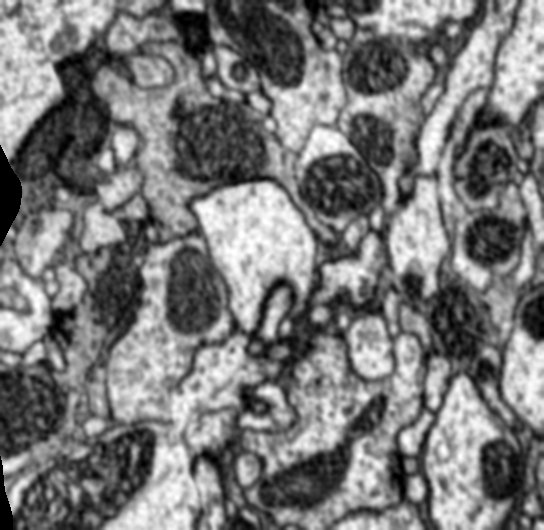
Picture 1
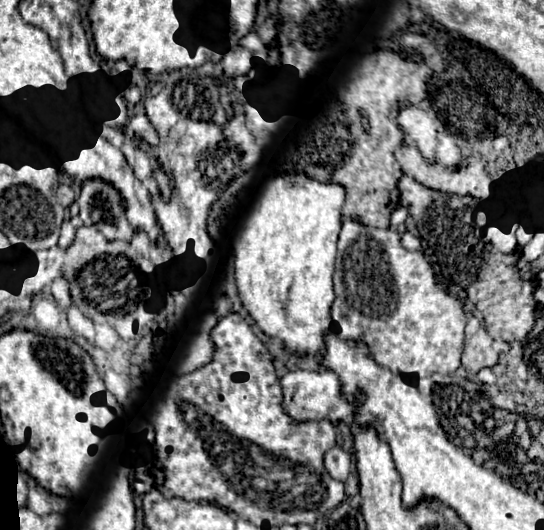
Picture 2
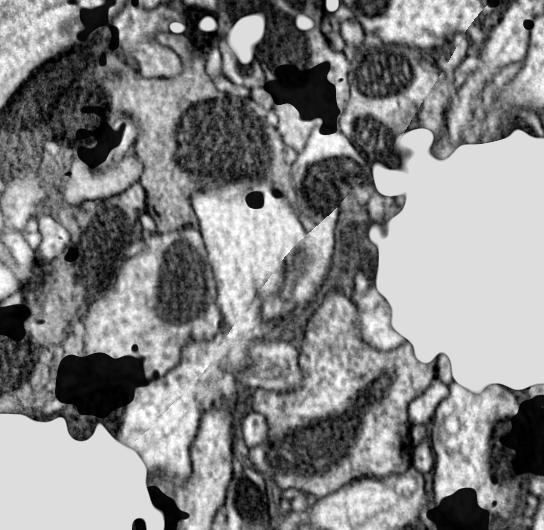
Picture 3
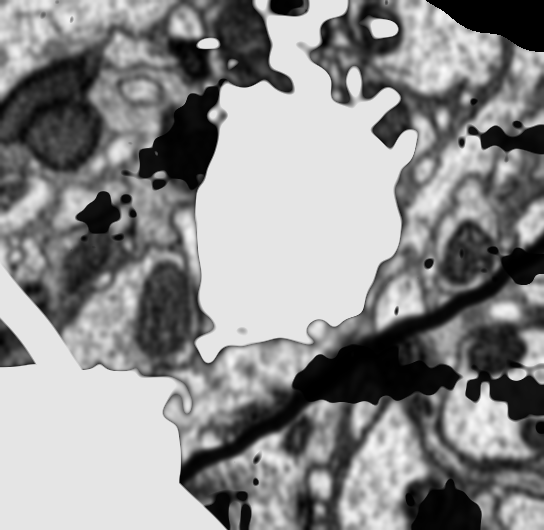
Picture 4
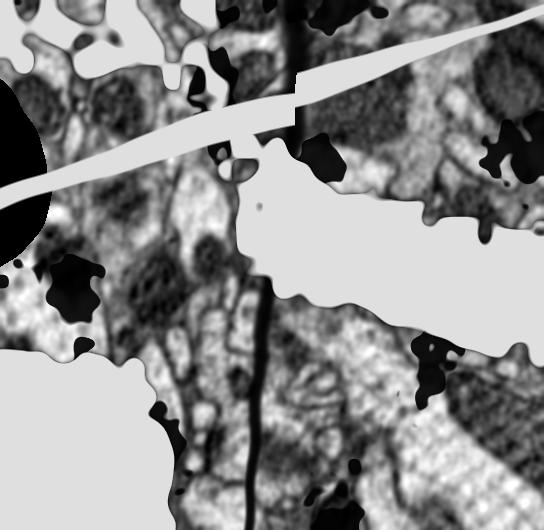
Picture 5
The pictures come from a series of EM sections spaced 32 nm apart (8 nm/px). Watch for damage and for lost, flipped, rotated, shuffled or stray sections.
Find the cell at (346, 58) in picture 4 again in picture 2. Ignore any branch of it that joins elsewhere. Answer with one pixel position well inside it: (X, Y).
(234, 64)

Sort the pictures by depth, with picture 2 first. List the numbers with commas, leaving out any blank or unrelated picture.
2, 3, 1, 5, 4

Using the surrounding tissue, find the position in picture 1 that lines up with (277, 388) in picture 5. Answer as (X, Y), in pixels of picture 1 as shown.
(307, 413)

